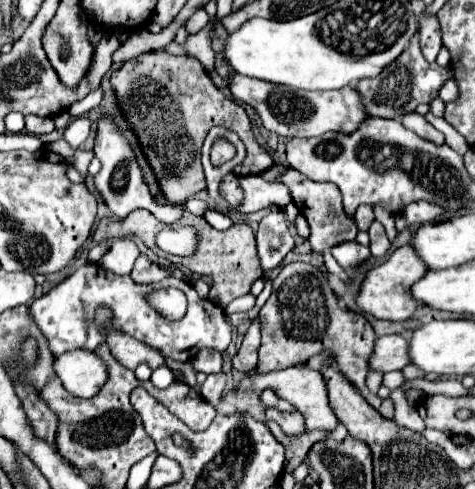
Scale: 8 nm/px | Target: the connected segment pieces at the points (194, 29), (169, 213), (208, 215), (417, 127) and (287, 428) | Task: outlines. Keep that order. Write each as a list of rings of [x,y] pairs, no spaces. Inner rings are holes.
[[[197,10],[189,20],[187,20],[187,30],[191,32],[191,34],[197,34],[205,24],[209,22],[209,16],[207,16],[207,12],[205,10]]]
[[[103,114],[99,118],[99,126],[97,126],[97,138],[95,138],[95,148],[93,148],[95,156],[101,160],[103,168],[101,172],[95,176],[95,188],[103,194],[103,200],[105,204],[109,206],[111,214],[119,220],[123,220],[129,212],[137,210],[137,208],[145,208],[149,210],[155,218],[165,218],[165,224],[175,224],[181,214],[187,210],[187,212],[195,212],[195,214],[201,214],[205,208],[209,208],[205,202],[201,200],[195,200],[195,198],[189,198],[183,206],[181,204],[159,204],[155,202],[155,198],[151,196],[149,192],[149,186],[145,182],[145,176],[141,172],[141,166],[137,162],[137,156],[135,156],[135,150],[133,146],[127,142],[127,138],[123,136],[121,128],[115,124],[113,116],[111,114]]]
[[[205,210],[203,218],[205,218],[213,228],[217,228],[217,230],[225,230],[225,228],[229,228],[229,226],[233,224],[227,214],[217,212],[217,210]]]
[[[413,112],[413,114],[409,114],[409,116],[403,116],[403,118],[401,118],[401,124],[403,124],[405,128],[413,130],[415,134],[421,136],[421,138],[425,138],[425,140],[431,140],[431,142],[435,142],[435,144],[443,144],[443,142],[445,142],[443,133],[432,126],[425,117],[420,114]]]
[[[267,408],[265,414],[269,420],[275,420],[287,436],[303,432],[303,416],[301,414],[289,414],[289,412],[281,412],[277,408]]]

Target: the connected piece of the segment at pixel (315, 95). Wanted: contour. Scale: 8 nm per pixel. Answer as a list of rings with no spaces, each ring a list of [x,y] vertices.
[[[237,72],[229,74],[229,90],[235,100],[241,100],[255,108],[261,122],[267,130],[287,136],[287,138],[311,138],[321,136],[329,130],[333,132],[353,132],[357,126],[367,118],[365,110],[361,108],[361,98],[353,88],[345,86],[339,90],[319,90],[319,92],[305,92],[297,88],[285,88],[281,84],[269,84],[265,80],[247,78]]]

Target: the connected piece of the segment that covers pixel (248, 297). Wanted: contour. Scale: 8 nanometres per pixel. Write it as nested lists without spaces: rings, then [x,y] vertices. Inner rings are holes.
[[[248,293],[237,300],[233,300],[227,308],[225,308],[225,314],[235,314],[235,312],[247,312],[255,306],[256,297],[253,294]]]

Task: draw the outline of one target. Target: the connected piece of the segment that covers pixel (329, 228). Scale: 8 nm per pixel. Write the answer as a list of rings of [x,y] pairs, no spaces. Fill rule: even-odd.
[[[293,168],[287,170],[287,172],[281,176],[281,182],[289,188],[295,206],[299,208],[299,212],[307,218],[307,222],[309,222],[309,226],[311,226],[309,242],[311,242],[311,248],[313,248],[315,252],[325,252],[325,250],[331,250],[331,248],[337,246],[337,244],[355,240],[355,236],[357,236],[355,222],[349,220],[349,218],[341,212],[341,192],[339,192],[339,188],[337,188],[335,184],[311,182],[307,176],[303,176],[301,172],[297,172],[297,170],[293,170]]]

